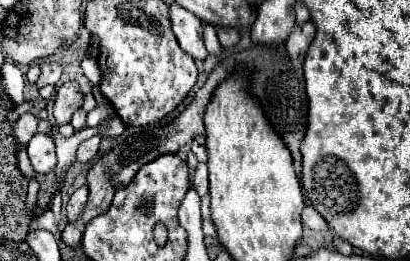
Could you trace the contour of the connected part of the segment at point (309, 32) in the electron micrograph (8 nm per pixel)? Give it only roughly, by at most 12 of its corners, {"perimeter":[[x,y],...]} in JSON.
{"perimeter":[[313,22],[295,26],[285,48],[297,60],[315,36]]}

